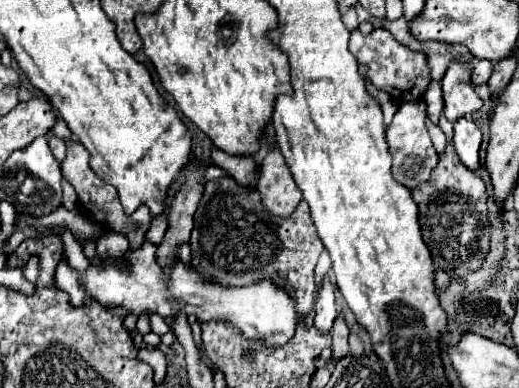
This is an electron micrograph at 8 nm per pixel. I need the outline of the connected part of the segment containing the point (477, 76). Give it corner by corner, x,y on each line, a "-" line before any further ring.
488,60
476,62
476,66
472,70
472,82
474,84
486,84
488,78
490,78
490,74
492,74
492,70
494,70
492,62
488,62

